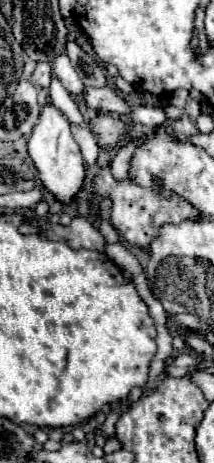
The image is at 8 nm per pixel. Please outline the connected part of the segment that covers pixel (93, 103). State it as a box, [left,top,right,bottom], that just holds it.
[83,87,131,115]

